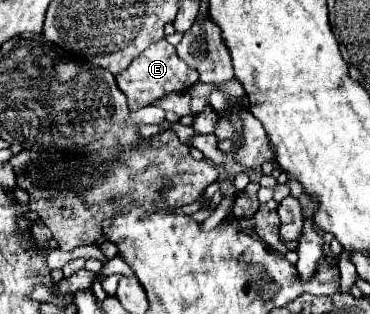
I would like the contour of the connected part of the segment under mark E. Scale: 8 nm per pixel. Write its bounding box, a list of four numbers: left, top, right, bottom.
[115,41,199,111]

